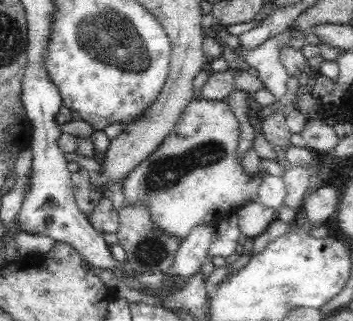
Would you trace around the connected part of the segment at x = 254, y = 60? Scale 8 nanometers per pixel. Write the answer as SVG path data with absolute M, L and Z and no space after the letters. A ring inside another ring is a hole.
M287 28L285 32L281 32L279 36L275 38L269 38L267 42L259 44L259 48L255 50L245 50L239 46L239 50L235 54L243 56L243 60L257 70L259 74L259 80L263 80L263 84L267 86L269 92L275 94L275 98L279 100L283 94L289 94L287 92L287 80L289 80L289 74L287 74L287 68L283 66L279 54L281 54L281 48L301 48L303 44L313 44L313 46L323 46L325 40L321 40L319 36L307 36L307 34L301 34L293 28Z

